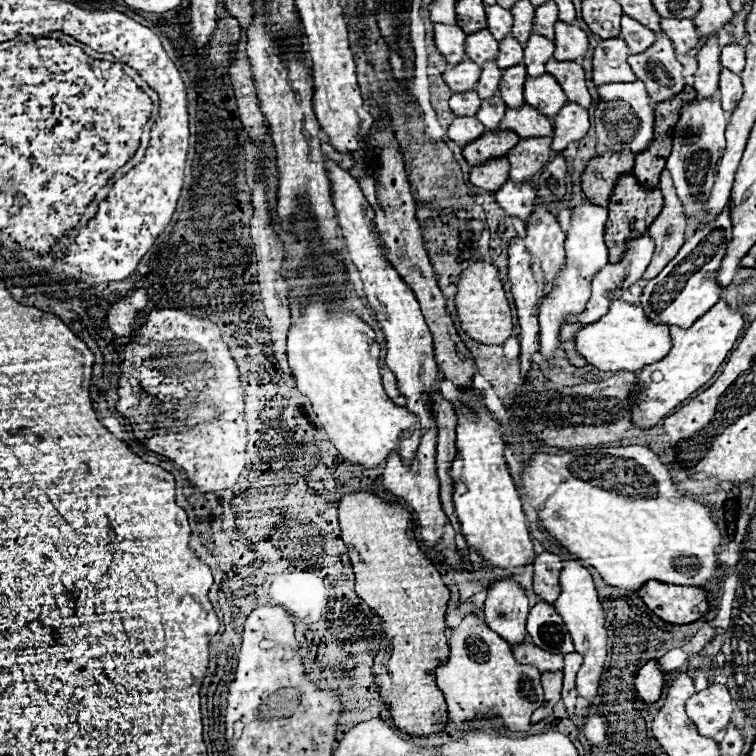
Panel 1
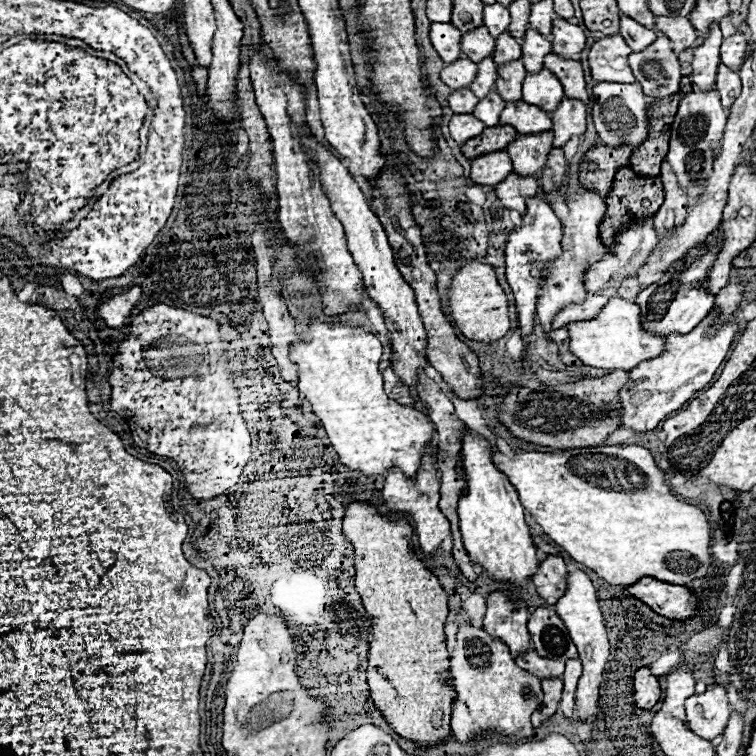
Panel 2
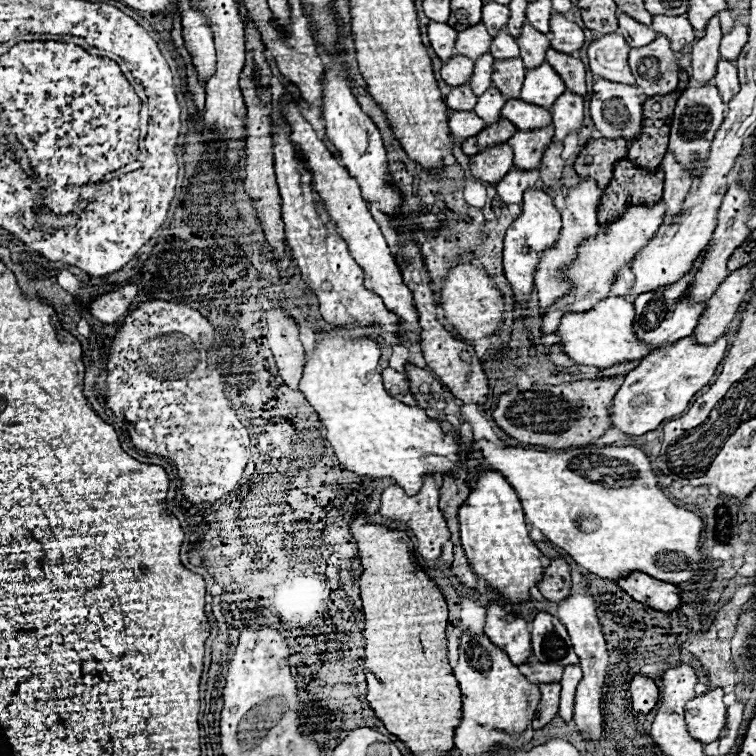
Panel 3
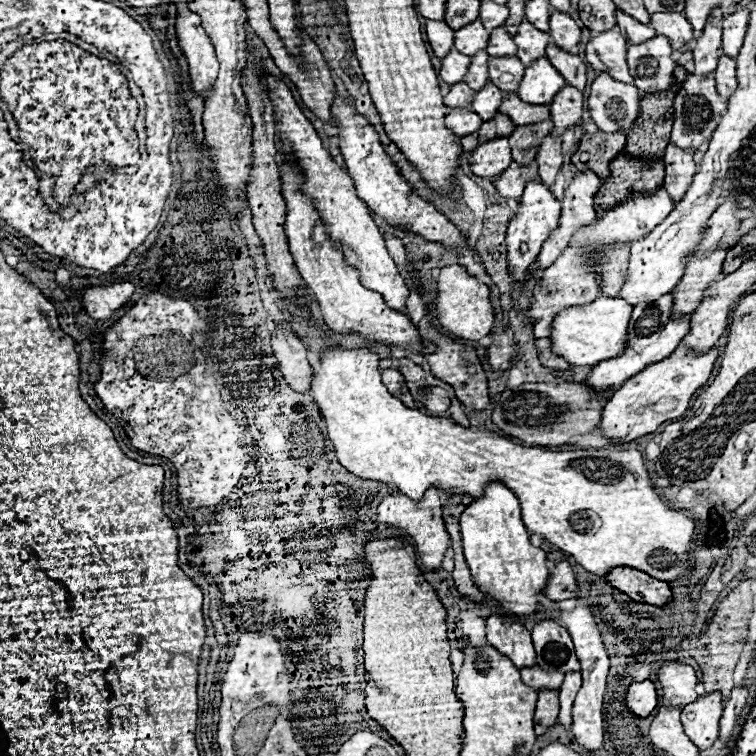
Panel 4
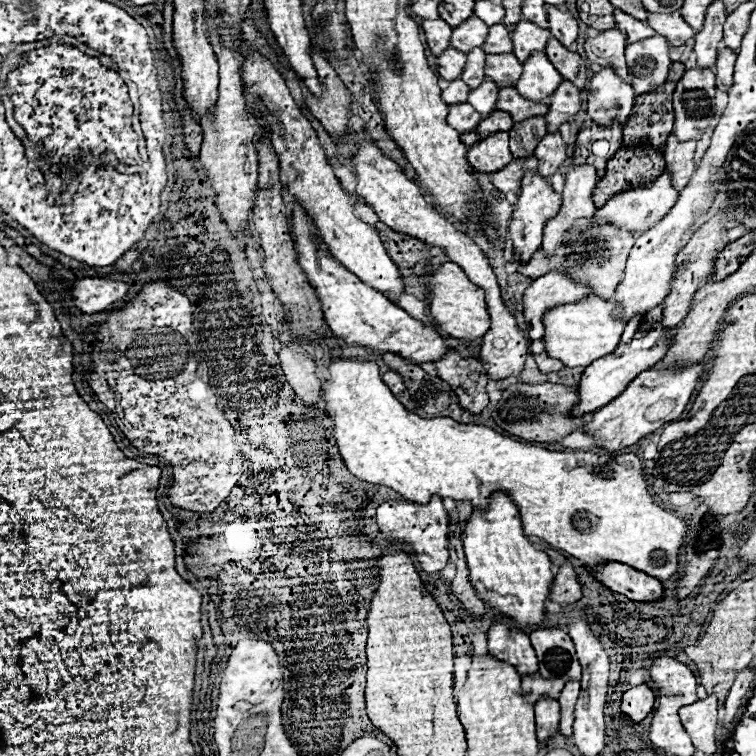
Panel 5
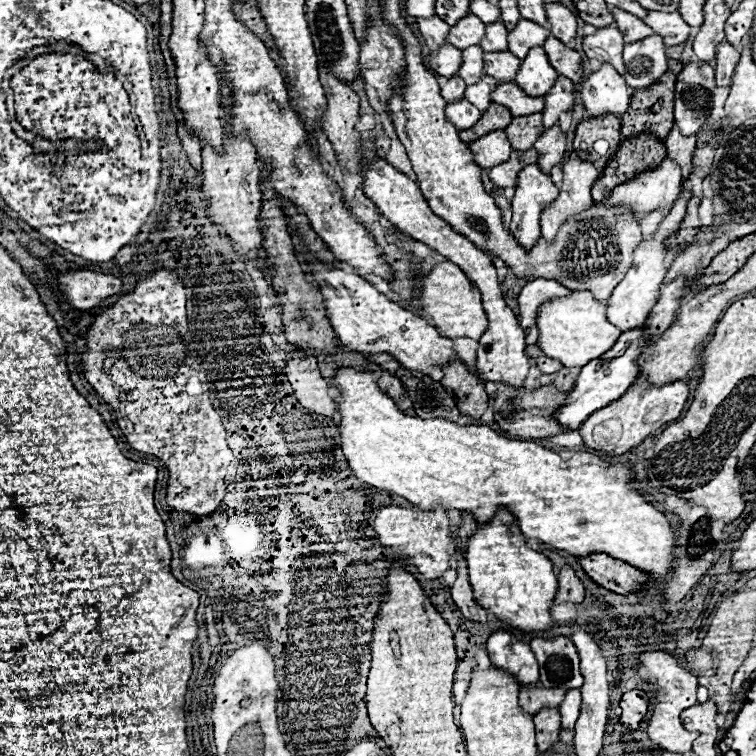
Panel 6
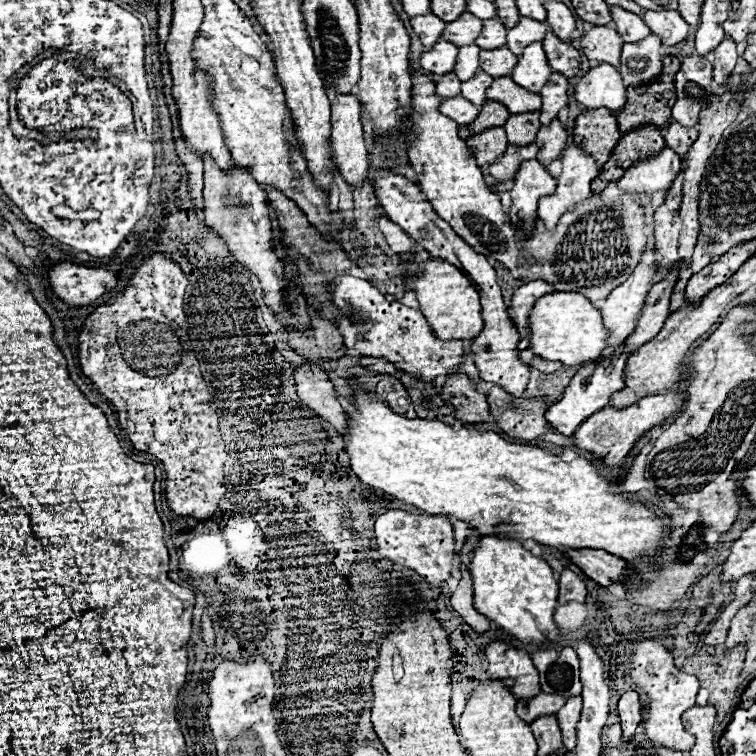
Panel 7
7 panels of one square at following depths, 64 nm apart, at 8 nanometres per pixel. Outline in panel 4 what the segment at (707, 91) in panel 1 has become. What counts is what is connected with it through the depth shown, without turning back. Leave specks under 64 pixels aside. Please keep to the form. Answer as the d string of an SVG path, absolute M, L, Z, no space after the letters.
M714 8L706 20L704 32L700 38L696 38L694 46L694 74L706 76L716 70L718 58L720 58L720 44L722 44L722 8Z

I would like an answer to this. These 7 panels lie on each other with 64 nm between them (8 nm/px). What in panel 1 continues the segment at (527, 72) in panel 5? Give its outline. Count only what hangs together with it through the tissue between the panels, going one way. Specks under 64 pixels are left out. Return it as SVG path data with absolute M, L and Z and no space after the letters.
M548 74L538 76L538 78L530 78L530 76L526 78L524 100L526 100L526 104L534 106L548 118L556 116L556 112L568 102L560 84L556 84L556 80L552 80L552 76L548 76Z

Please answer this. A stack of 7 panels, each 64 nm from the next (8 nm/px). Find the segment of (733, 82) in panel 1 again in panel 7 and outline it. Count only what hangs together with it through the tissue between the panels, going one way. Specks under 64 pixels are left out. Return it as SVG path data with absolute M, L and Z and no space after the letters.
M722 40L718 46L716 46L716 50L712 52L712 56L714 56L714 72L712 72L712 76L714 76L714 82L716 84L724 84L724 80L732 74L732 70L734 70L734 66L736 66L736 60L740 58L738 56L738 52L736 52L736 42L734 40Z

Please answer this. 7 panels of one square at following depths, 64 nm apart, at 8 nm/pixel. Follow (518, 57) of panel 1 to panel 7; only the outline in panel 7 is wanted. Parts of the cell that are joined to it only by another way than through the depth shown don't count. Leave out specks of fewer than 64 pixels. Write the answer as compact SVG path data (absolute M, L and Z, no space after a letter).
M486 20L484 22L484 32L476 38L476 46L482 50L492 50L492 48L502 48L506 46L506 28L500 24L500 20Z

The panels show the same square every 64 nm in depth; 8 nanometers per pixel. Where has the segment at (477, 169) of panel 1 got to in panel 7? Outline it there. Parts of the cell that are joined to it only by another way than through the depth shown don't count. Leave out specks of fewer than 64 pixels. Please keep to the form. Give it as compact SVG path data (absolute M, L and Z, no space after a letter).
M488 128L488 132L480 132L480 136L470 136L466 144L474 154L478 166L488 166L490 162L498 160L508 148L504 128Z

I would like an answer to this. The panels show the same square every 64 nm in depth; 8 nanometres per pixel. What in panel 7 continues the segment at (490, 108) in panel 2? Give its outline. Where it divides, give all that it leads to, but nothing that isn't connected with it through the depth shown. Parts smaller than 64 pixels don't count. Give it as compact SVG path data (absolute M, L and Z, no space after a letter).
M476 72L476 76L472 78L472 80L466 80L466 82L462 82L462 96L466 98L466 100L470 100L472 104L476 104L476 106L482 106L484 104L484 100L486 100L486 90L490 88L490 84L492 84L492 76L488 76L486 72Z

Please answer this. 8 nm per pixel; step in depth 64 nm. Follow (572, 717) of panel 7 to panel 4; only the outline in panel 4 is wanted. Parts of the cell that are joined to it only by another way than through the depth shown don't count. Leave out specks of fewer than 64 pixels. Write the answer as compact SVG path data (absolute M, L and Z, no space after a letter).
M574 672L574 674L568 674L564 678L564 684L560 688L560 716L558 716L558 722L566 730L570 730L570 724L572 724L572 704L574 704L574 696L580 690L580 684L582 684L580 672Z

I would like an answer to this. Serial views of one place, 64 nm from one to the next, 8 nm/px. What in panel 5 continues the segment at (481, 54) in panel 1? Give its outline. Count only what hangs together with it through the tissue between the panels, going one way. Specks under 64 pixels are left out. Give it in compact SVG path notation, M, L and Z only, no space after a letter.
M472 16L472 20L464 20L460 28L454 28L450 46L458 48L460 52L470 52L472 48L482 46L486 36L488 36L488 26L482 20L476 20L476 16Z

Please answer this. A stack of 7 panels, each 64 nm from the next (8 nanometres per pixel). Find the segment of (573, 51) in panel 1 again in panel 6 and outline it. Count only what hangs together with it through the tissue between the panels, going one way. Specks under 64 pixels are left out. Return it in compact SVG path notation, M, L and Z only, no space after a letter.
M544 4L548 12L548 22L552 34L568 44L572 38L576 38L576 16L562 4Z

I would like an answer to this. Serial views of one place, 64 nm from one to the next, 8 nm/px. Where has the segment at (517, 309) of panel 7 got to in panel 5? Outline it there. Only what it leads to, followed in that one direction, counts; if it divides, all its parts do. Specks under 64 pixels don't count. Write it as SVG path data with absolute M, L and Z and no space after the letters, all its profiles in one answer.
M556 270L536 278L524 292L524 320L528 324L530 340L544 336L542 316L546 310L556 304L576 302L588 294L592 294L590 288L574 284L568 274L560 274Z

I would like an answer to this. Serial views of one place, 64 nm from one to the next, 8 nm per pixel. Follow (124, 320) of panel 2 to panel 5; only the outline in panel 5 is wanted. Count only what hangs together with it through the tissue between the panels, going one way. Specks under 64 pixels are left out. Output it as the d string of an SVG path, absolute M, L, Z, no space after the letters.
M80 278L72 284L74 304L86 314L114 308L128 294L128 284L112 278Z

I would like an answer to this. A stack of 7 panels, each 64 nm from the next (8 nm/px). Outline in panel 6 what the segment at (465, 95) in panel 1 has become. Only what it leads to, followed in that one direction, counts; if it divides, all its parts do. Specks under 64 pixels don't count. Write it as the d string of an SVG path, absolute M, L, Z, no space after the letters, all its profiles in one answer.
M452 76L452 80L448 80L444 86L442 86L442 98L446 102L454 102L454 100L460 100L464 96L464 80L460 80L460 76Z

